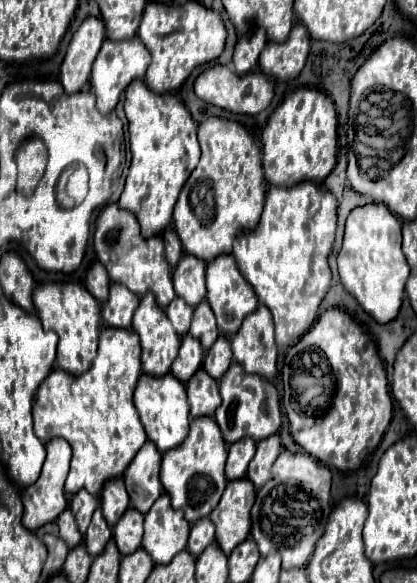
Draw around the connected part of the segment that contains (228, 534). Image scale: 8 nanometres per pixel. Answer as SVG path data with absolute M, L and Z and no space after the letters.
M249 478L229 480L221 496L221 502L209 514L217 528L215 540L225 554L229 554L241 540L249 536L253 500L255 486Z

